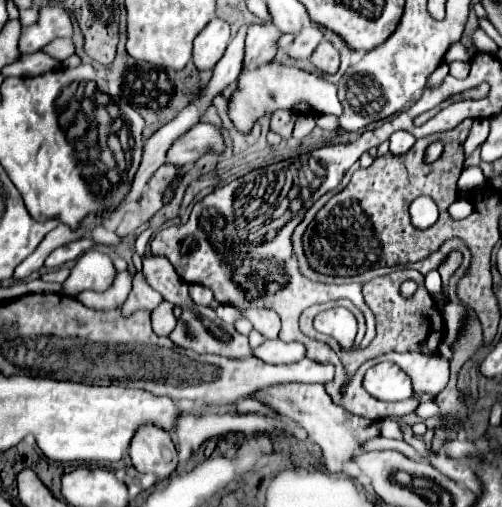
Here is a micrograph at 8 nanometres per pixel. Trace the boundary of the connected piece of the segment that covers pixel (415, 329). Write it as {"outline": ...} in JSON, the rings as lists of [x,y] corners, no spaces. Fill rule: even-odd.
{"outline":[[[407,268],[396,270],[362,285],[364,301],[376,317],[376,337],[366,349],[358,349],[352,353],[344,353],[338,345],[330,345],[350,375],[354,375],[364,361],[376,359],[390,351],[418,351],[424,355],[438,355],[438,345],[442,341],[442,315],[438,311],[438,305],[426,291],[424,279],[424,275],[419,271]],[[406,280],[418,281],[418,291],[412,299],[404,299],[400,295],[400,283]]]}

